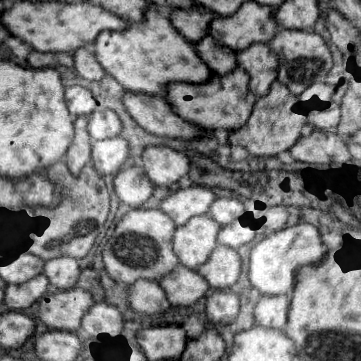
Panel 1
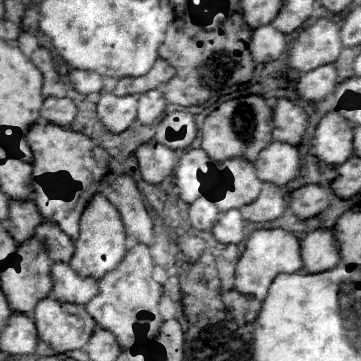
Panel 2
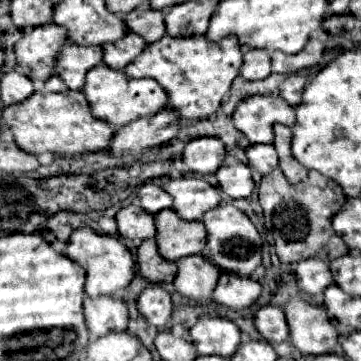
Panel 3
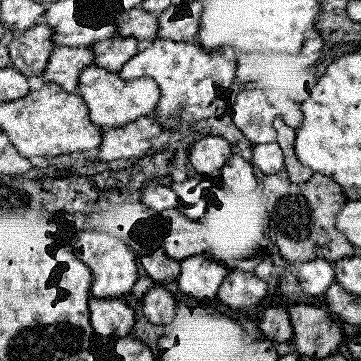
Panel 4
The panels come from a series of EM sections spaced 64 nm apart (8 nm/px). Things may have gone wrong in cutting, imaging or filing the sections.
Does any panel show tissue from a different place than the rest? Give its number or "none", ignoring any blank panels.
none

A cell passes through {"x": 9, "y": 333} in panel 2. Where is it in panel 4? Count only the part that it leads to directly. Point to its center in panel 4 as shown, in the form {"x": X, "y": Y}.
{"x": 18, "y": 14}

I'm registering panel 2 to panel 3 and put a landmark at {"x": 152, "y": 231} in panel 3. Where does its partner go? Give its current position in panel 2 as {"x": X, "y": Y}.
{"x": 233, "y": 205}

